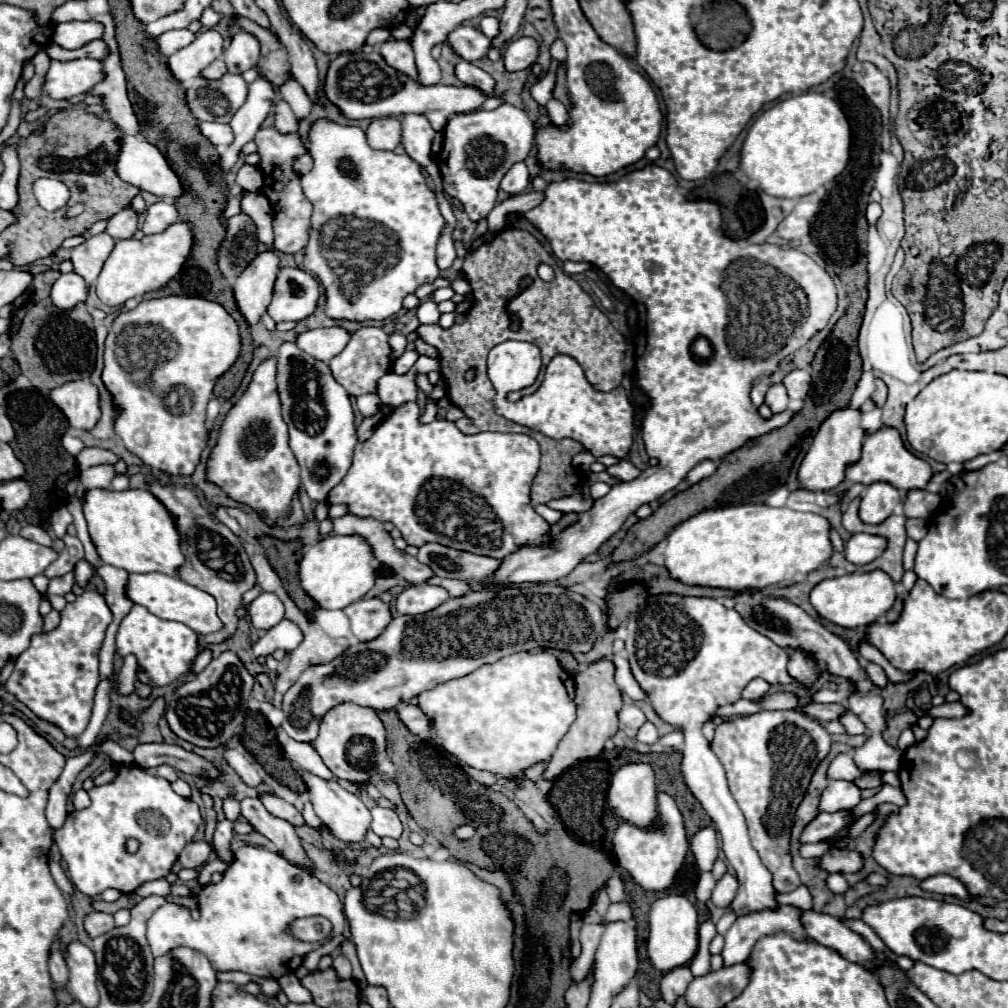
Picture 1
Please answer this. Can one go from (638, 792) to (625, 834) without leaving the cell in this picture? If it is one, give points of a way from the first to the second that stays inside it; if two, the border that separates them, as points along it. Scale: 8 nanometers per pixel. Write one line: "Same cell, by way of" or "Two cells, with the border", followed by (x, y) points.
Two cells, with the border (621, 820), (628, 821), (628, 823), (632, 823), (632, 825), (637, 825), (639, 826), (639, 828), (645, 830), (653, 830), (656, 828)

